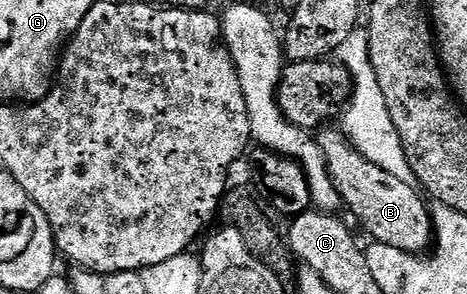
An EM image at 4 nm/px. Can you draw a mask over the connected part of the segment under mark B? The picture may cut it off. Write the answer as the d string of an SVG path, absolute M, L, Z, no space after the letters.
M341 129L325 130L321 131L323 134L319 133L317 135L317 140L324 152L324 160L328 164L328 172L336 184L336 192L342 197L342 206L345 209L350 209L358 217L359 224L374 237L373 241L375 243L391 246L392 248L400 248L409 254L422 254L429 251L436 235L431 207L429 205L426 207L427 199L411 183L399 180L397 176L384 172L384 168L376 168L376 164L369 162L355 148Z

